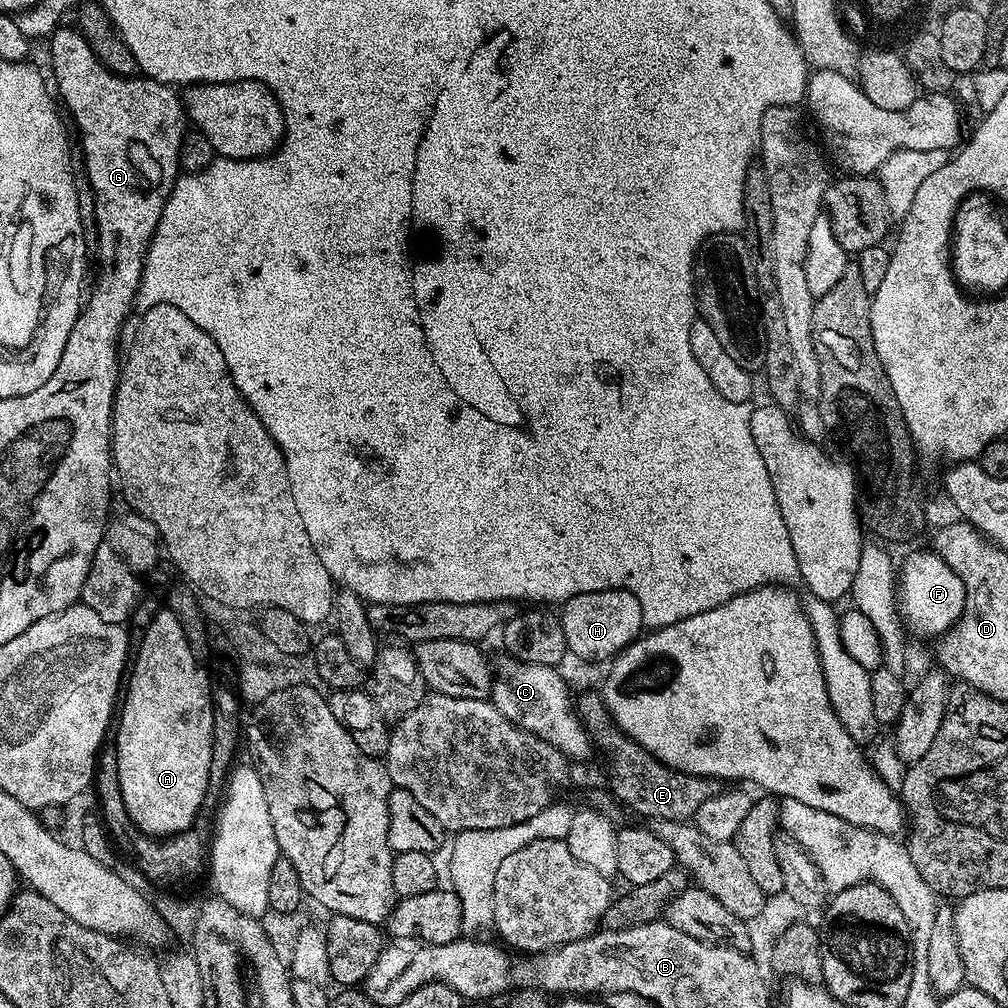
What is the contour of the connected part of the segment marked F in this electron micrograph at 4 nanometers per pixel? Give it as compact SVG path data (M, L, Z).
M935 551L912 552L898 568L898 587L895 600L902 624L916 636L937 637L960 619L966 602L966 586L950 566Z

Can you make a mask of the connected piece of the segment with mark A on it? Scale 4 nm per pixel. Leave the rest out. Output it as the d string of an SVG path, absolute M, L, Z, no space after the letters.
M187 587L184 588L174 589L165 598L164 604L162 600L154 618L148 627L143 629L141 636L144 637L140 640L140 649L137 652L135 649L134 659L130 664L126 691L122 696L118 723L114 728L114 780L120 785L126 814L130 814L135 831L145 832L146 835L157 838L187 832L195 825L192 823L195 822L196 815L202 812L210 778L214 680L210 675L210 663L208 664L208 636L204 633L204 620L200 617L200 608L191 596L193 593Z

